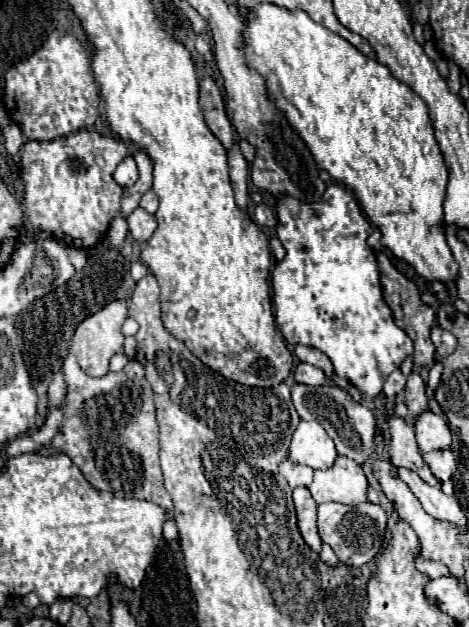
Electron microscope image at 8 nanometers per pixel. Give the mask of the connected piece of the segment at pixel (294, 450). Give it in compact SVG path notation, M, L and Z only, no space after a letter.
M302 420L292 436L288 456L294 464L304 464L314 470L326 470L334 464L338 454L332 438L318 422Z

